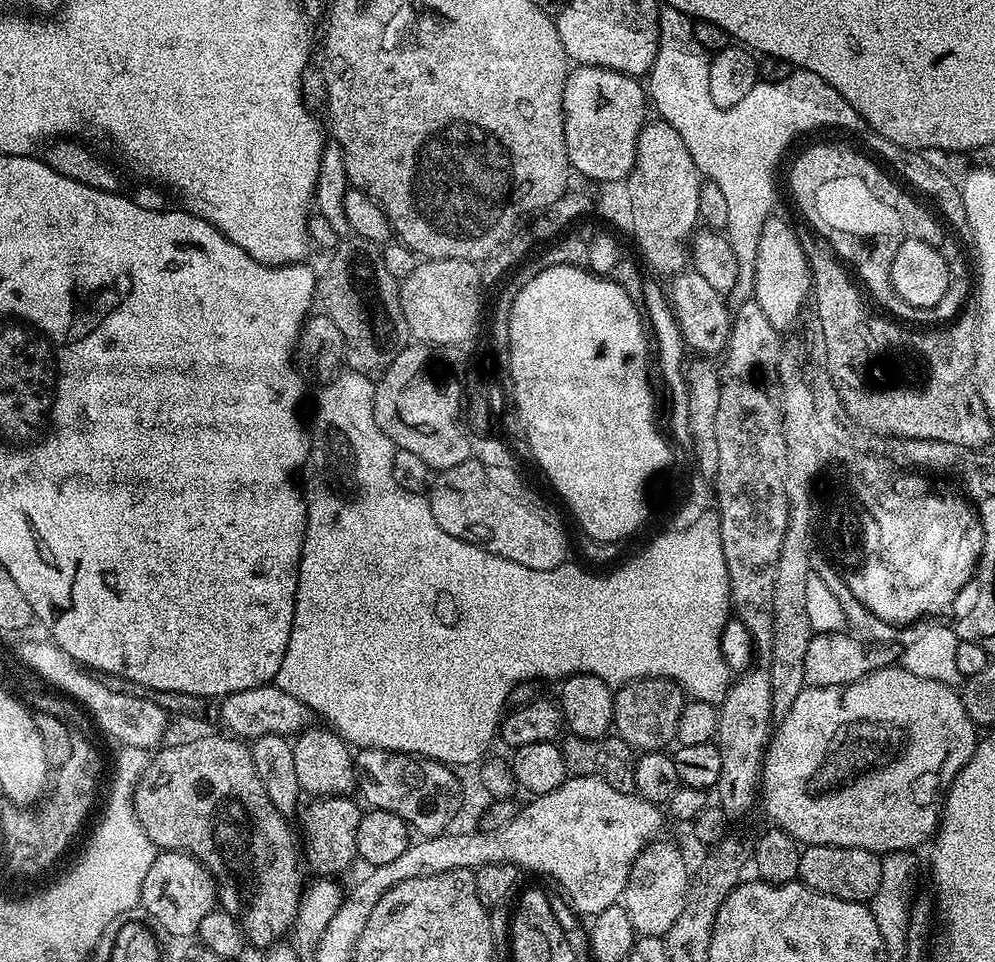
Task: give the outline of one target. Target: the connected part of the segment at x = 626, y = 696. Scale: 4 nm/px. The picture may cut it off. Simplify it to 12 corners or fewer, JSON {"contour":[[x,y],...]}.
{"contour":[[665,676],[619,685],[612,728],[641,753],[676,739],[684,689]]}

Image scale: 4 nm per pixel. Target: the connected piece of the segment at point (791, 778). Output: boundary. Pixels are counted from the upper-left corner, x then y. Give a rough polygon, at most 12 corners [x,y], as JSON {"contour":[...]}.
{"contour":[[953,685],[804,687],[762,808],[801,845],[927,845],[978,743]]}

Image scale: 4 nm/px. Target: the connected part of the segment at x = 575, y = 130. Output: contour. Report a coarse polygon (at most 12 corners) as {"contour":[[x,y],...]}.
{"contour":[[573,67],[569,165],[627,181],[650,101],[637,77]]}

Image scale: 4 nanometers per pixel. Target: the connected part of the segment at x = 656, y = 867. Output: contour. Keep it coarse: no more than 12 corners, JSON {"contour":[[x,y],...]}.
{"contour":[[665,838],[643,848],[622,906],[640,936],[664,938],[690,866]]}

